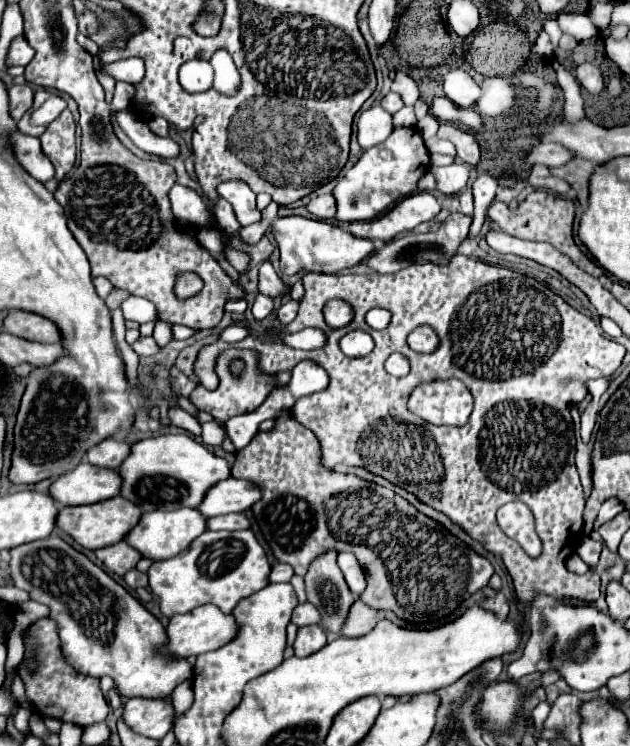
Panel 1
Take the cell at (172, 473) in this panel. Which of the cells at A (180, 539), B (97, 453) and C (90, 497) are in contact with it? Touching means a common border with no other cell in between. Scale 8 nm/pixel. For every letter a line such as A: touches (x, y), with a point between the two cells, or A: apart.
A: touches (168, 510)
B: touches (125, 458)
C: touches (120, 481)

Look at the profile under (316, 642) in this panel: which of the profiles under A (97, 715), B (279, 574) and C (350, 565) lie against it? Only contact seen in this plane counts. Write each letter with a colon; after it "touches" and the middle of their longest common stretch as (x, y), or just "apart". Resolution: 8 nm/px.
A: apart
B: apart
C: apart

